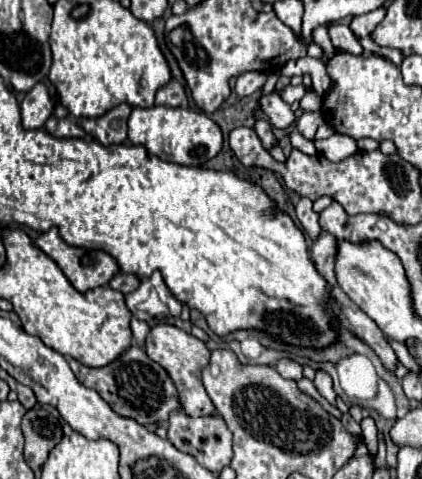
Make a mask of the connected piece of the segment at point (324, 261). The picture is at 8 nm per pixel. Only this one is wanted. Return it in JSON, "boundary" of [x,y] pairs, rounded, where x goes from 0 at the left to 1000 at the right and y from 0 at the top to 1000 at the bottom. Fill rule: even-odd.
{"boundary":[[[761,482],[761,491],[742,503],[737,511],[737,537],[746,545],[751,566],[775,582],[775,591],[799,603],[799,582],[794,582],[794,532],[799,532],[799,499],[775,486]]]}

